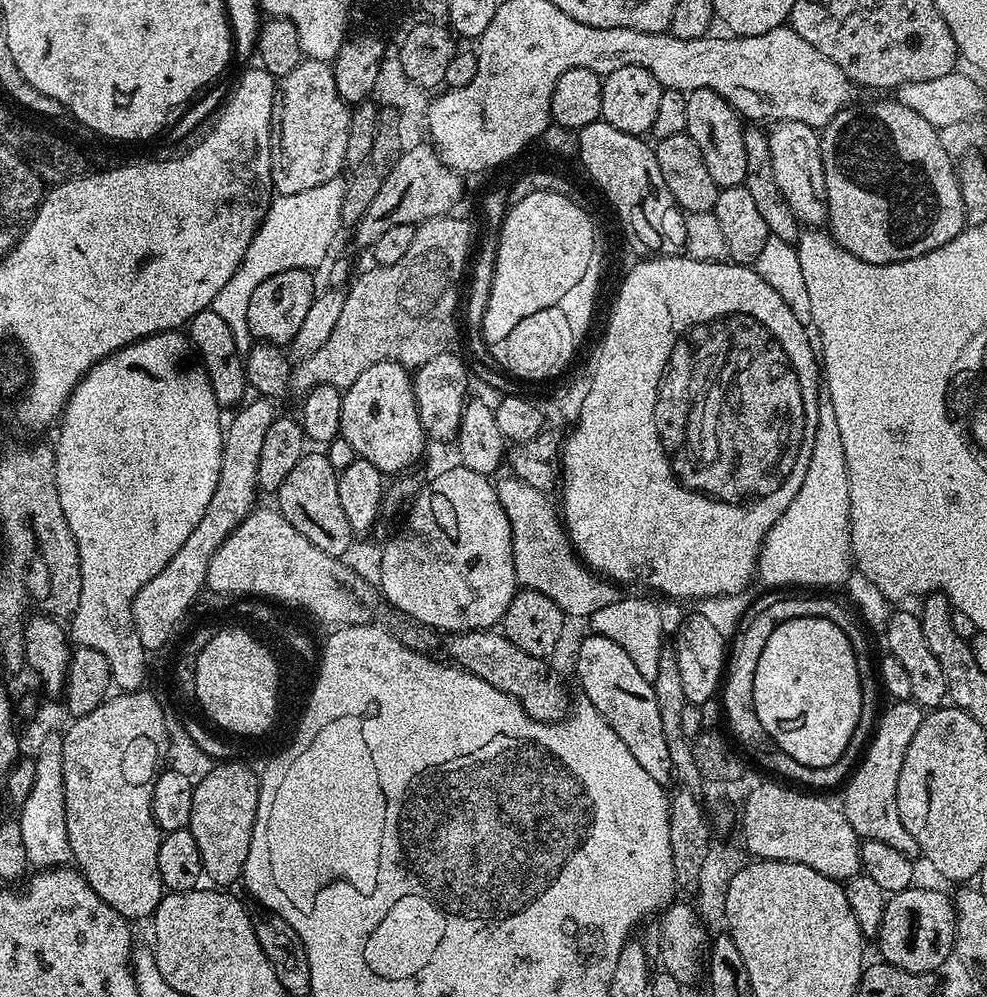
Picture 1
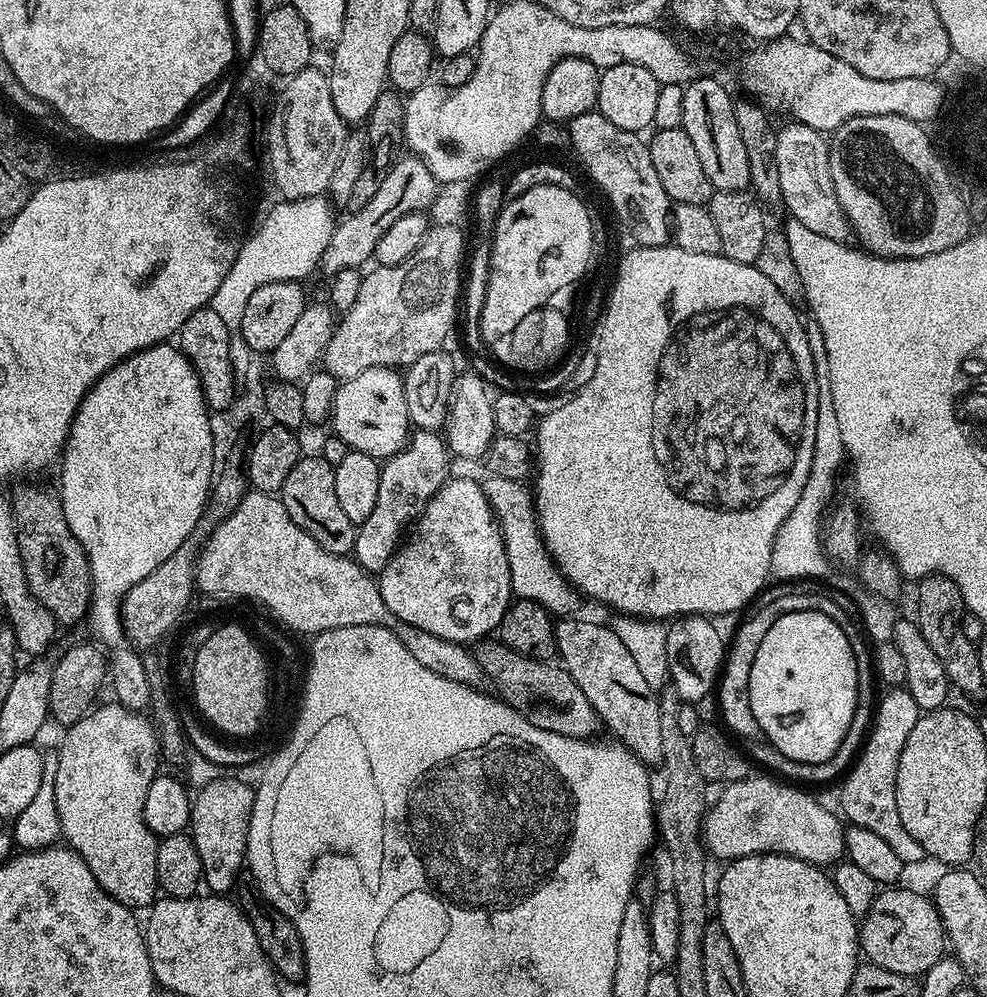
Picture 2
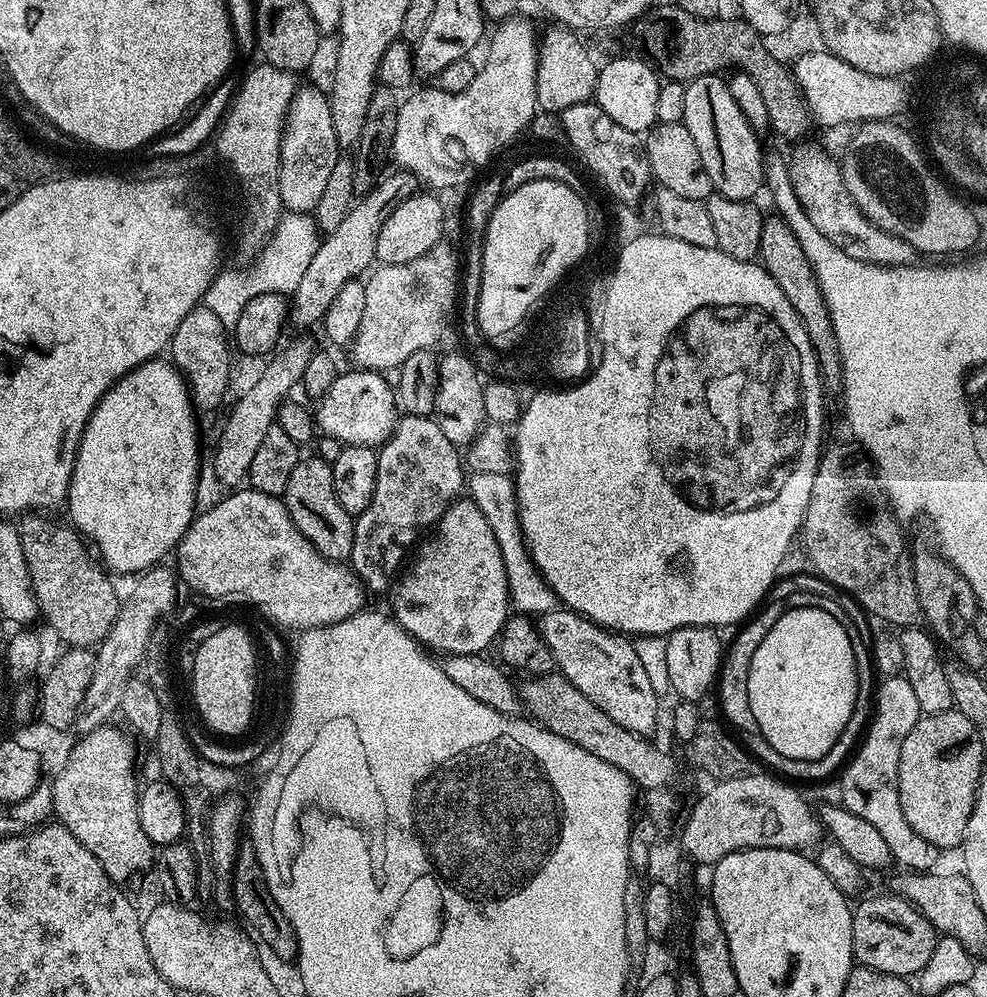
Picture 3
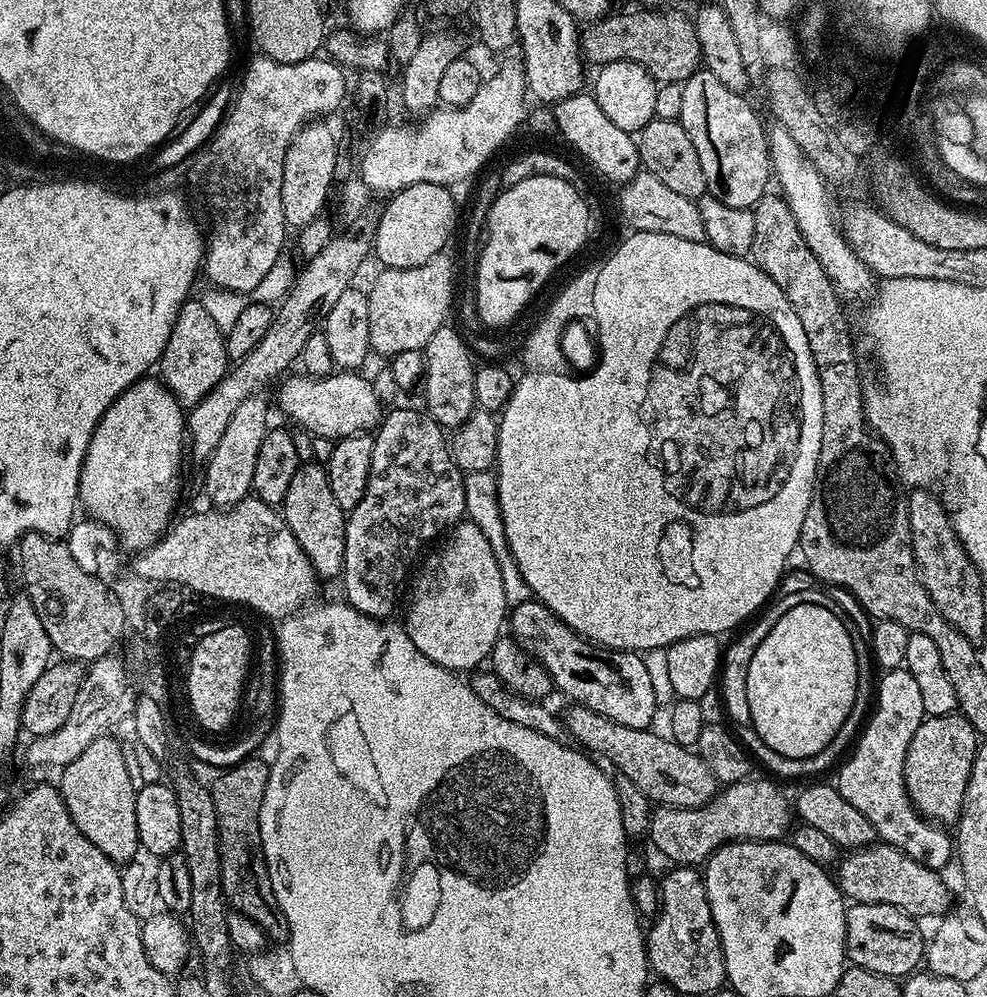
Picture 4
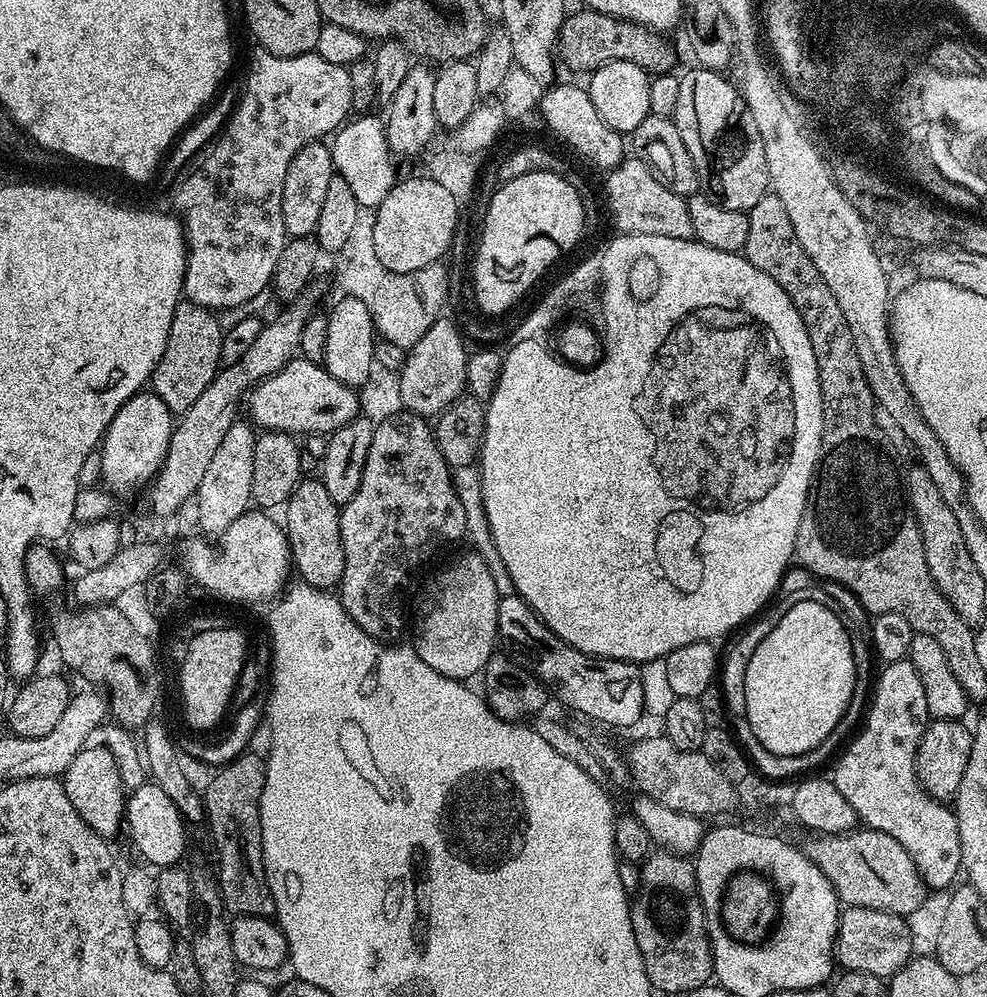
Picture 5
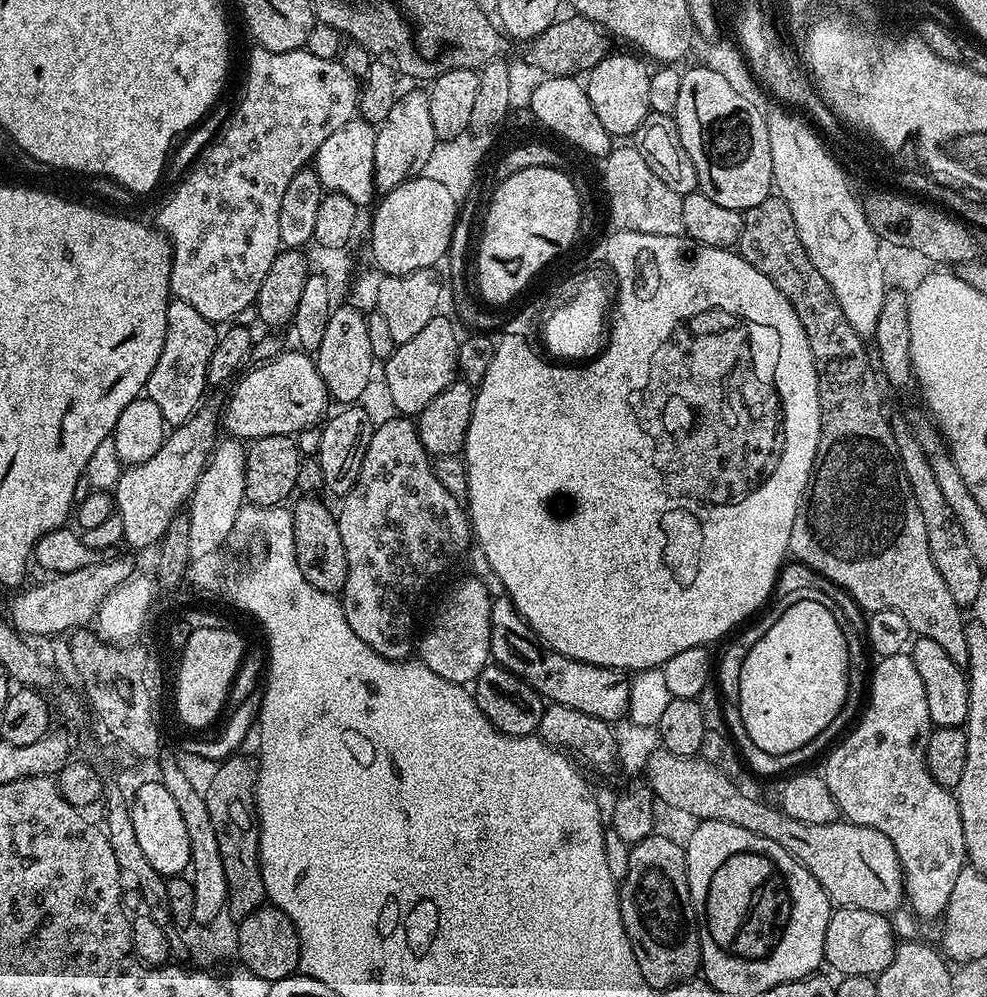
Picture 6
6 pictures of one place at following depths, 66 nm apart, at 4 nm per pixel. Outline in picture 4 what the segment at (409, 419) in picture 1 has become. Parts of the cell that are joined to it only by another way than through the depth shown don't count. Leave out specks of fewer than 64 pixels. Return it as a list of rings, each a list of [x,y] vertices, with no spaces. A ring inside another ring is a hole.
[[[336,370],[331,376],[319,378],[299,375],[289,375],[283,381],[285,384],[280,388],[280,408],[286,415],[293,416],[303,431],[337,441],[344,436],[368,432],[379,425],[382,419],[380,400],[371,382],[360,376],[364,374],[356,370]]]

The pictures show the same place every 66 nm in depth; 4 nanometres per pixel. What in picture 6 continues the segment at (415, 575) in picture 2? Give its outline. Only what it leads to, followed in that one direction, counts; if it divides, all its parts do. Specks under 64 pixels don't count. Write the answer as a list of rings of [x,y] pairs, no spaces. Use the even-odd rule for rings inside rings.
[[[460,580],[444,596],[432,616],[432,625],[418,640],[418,659],[438,678],[465,686],[471,685],[490,662],[490,606],[492,595],[483,580]]]

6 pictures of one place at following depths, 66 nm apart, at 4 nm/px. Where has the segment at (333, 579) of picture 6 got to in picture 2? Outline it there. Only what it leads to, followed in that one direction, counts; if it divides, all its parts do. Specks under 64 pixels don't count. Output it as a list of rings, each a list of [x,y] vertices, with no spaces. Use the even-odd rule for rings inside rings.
[[[319,454],[301,455],[294,470],[286,474],[286,482],[282,482],[278,493],[280,501],[286,506],[286,514],[294,518],[322,550],[326,550],[335,556],[349,555],[356,546],[357,524],[350,522],[350,518],[342,510],[342,505],[338,503],[338,497],[334,491],[334,466],[326,462]]]

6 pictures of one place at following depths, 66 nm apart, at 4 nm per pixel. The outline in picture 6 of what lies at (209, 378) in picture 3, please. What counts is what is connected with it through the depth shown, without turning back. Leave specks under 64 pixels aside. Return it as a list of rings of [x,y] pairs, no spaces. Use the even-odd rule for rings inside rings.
[[[172,298],[169,299],[168,309],[166,310],[166,338],[162,342],[162,355],[158,357],[158,366],[150,370],[148,387],[146,389],[146,399],[154,402],[158,410],[162,410],[162,418],[165,425],[175,426],[186,422],[196,413],[197,408],[201,407],[204,391],[210,388],[208,383],[208,367],[210,357],[214,354],[214,346],[218,339],[217,325],[211,324],[194,306],[189,306],[187,302]]]

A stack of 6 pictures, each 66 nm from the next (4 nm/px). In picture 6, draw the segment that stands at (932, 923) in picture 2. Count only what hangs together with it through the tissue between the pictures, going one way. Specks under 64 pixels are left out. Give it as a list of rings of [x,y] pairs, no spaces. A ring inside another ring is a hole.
[[[840,906],[833,911],[826,926],[824,964],[845,976],[872,976],[886,970],[896,953],[898,937],[892,933],[892,924],[882,912]]]

